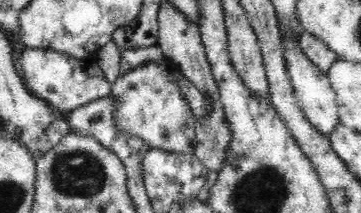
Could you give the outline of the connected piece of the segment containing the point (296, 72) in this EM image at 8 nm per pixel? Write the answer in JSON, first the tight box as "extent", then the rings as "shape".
{"extent":[281,35,339,137],"shape":[[[283,35],[281,37],[286,69],[290,76],[298,105],[302,108],[306,119],[314,126],[314,129],[317,129],[322,135],[330,137],[334,127],[339,123],[338,102],[330,80],[326,72],[320,71],[314,63],[310,62],[308,57],[304,56],[298,39],[295,39],[295,37],[283,37]]]}

